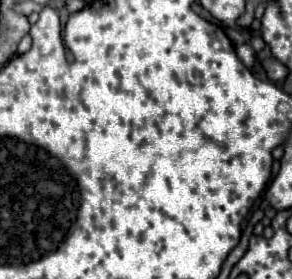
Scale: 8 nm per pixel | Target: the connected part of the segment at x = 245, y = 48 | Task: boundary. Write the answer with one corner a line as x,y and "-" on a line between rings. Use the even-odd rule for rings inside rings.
240,44
240,46
236,46
236,54
238,54
238,58
244,62
246,68
252,68
252,66
254,66
254,50
252,50
250,44

